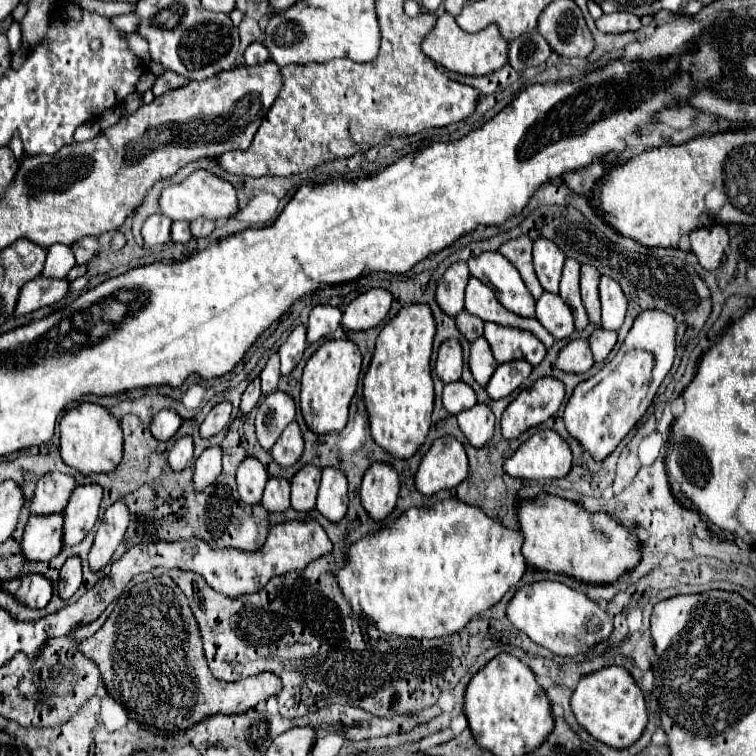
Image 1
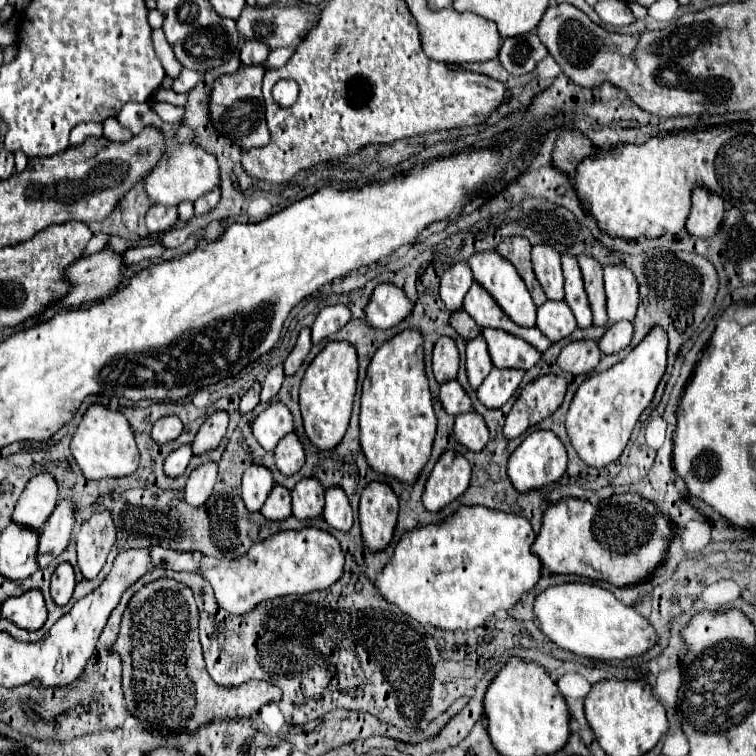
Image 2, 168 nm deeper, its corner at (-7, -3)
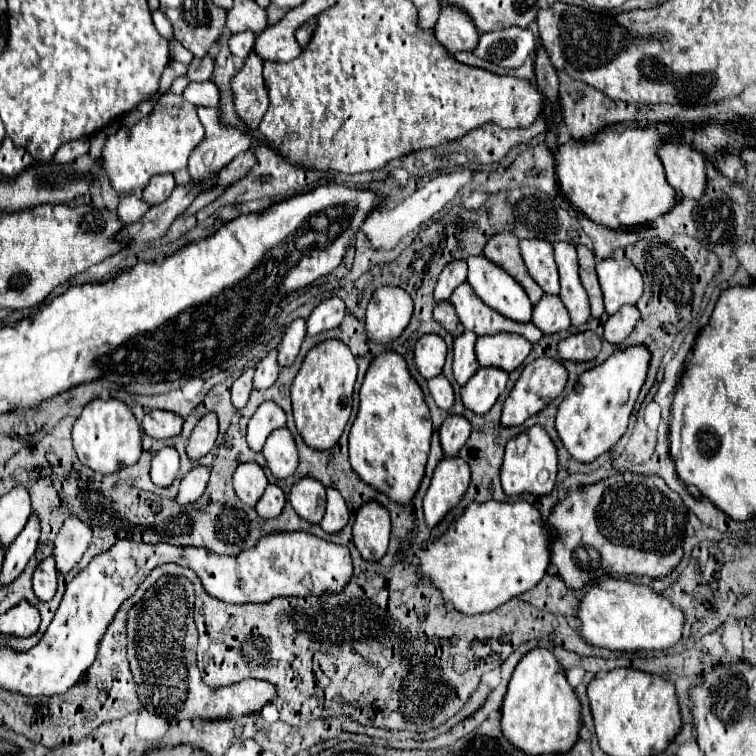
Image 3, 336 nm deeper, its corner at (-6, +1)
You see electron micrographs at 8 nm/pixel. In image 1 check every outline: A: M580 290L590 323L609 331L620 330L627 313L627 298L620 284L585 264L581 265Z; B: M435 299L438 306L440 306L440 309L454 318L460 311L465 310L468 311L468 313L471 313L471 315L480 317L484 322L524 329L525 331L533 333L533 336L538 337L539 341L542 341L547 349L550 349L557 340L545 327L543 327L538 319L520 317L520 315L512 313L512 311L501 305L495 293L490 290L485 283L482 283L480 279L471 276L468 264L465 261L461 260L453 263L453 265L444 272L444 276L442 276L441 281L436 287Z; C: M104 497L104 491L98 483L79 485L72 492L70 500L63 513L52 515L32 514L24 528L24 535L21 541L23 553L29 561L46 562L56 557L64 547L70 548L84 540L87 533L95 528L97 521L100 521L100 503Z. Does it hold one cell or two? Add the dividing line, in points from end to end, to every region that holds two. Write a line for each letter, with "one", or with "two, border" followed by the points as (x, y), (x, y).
A: two, border (601, 276), (598, 282), (601, 325)
B: two, border (471, 276), (467, 280), (464, 290), (465, 309)
C: two, border (63, 513), (63, 530), (64, 546)

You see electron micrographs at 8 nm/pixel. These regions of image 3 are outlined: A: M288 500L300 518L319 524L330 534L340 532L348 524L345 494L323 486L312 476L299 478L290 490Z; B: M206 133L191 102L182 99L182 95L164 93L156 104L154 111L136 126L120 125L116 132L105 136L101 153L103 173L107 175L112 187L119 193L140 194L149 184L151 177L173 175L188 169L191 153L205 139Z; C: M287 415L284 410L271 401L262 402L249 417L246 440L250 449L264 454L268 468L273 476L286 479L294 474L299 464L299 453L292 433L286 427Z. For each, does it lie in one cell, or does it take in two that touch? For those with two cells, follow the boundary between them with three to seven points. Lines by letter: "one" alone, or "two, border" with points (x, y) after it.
A: two, border (326, 487), (324, 512), (319, 523)
B: one
C: two, border (285, 427), (278, 427), (269, 434), (261, 448), (261, 452)

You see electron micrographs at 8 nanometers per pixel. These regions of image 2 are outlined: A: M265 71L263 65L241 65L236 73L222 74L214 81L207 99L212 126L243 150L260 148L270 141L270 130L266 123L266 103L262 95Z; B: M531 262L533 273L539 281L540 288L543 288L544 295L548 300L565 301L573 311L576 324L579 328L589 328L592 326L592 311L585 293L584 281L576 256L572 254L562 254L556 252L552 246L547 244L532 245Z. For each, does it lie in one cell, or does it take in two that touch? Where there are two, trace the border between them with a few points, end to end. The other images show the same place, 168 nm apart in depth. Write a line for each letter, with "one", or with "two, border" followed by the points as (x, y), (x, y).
A: one
B: two, border (561, 255), (560, 265), (563, 277), (564, 300)

